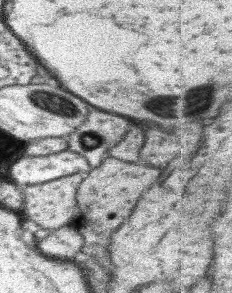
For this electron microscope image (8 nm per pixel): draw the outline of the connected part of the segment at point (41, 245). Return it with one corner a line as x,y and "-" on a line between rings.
72,224
48,232
34,243
40,254
55,260
74,260
83,244
79,230

